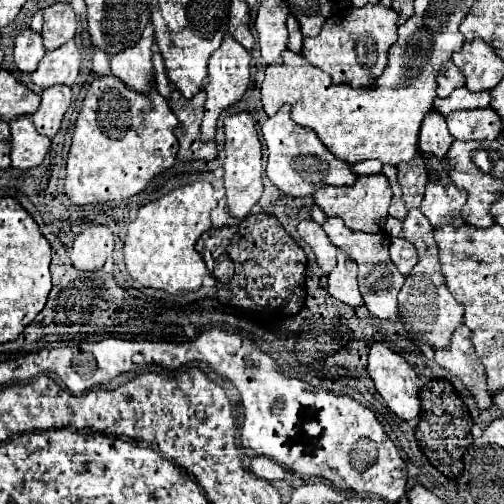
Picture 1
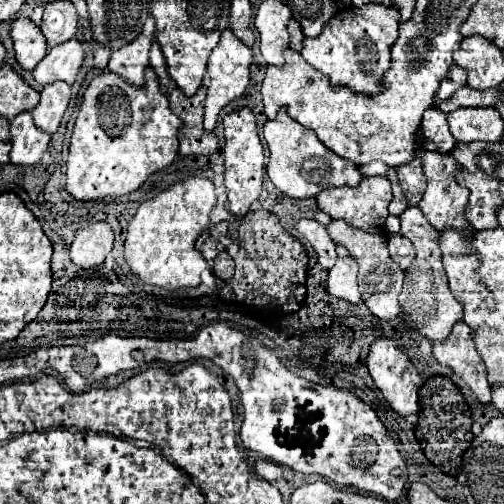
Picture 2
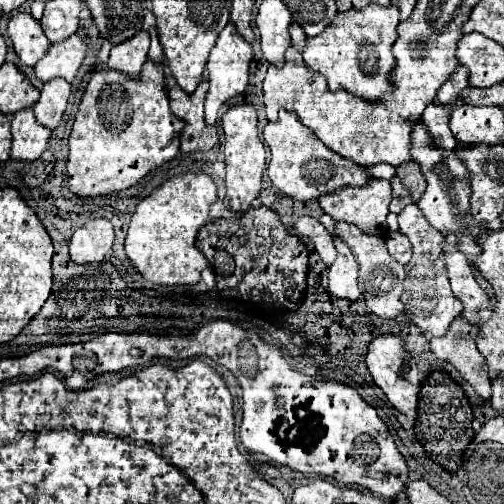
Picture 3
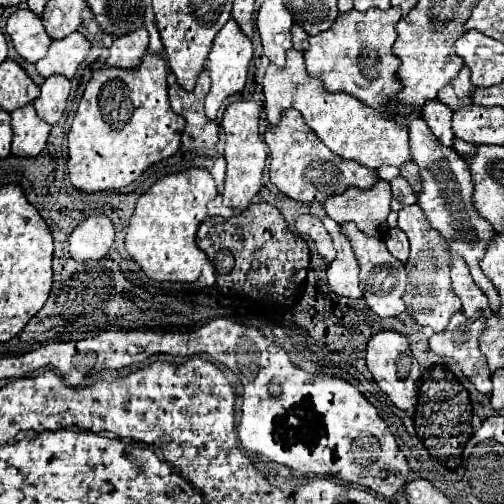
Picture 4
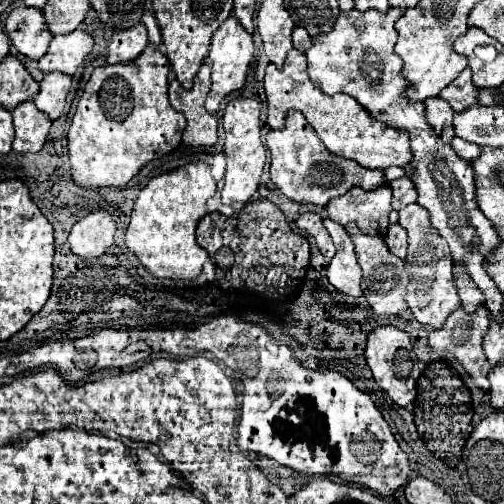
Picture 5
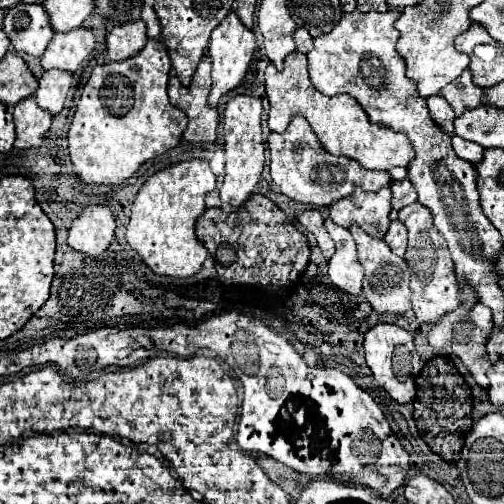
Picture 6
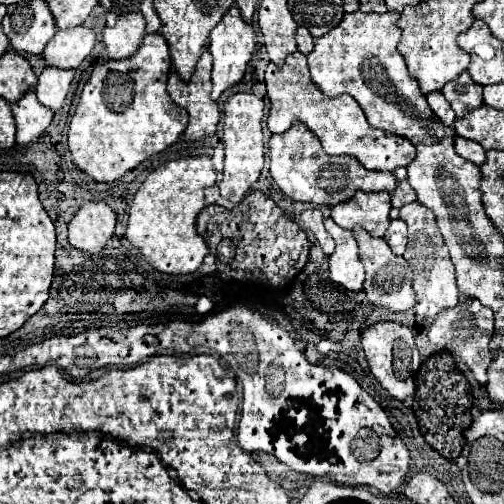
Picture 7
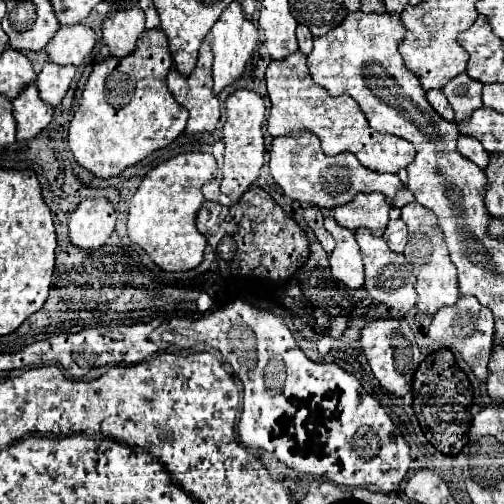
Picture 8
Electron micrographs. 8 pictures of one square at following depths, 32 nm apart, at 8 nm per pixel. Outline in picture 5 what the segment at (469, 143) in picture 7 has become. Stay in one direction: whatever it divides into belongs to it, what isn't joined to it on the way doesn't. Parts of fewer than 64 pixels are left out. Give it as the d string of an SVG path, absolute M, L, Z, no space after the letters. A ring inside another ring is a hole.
M454 136L452 138L452 148L456 150L456 154L460 156L460 158L464 158L464 160L474 160L478 154L480 154L480 146L478 144L470 144L470 142L464 142L464 140L460 140L458 136Z

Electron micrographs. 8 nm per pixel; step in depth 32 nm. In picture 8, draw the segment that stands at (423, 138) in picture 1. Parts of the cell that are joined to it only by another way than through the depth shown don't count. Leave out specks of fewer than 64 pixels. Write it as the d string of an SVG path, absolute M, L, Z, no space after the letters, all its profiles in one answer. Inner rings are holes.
M430 90L430 92L426 94L426 98L428 98L430 106L432 106L444 120L454 122L454 112L452 112L452 108L450 108L446 96L442 94L442 90Z

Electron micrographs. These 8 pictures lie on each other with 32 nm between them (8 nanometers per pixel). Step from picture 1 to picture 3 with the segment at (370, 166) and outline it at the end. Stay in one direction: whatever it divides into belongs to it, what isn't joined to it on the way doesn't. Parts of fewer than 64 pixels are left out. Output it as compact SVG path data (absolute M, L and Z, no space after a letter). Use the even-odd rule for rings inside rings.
M376 164L376 166L372 166L372 168L366 168L366 172L372 174L374 178L388 178L388 180L390 180L396 170L390 168L388 164Z

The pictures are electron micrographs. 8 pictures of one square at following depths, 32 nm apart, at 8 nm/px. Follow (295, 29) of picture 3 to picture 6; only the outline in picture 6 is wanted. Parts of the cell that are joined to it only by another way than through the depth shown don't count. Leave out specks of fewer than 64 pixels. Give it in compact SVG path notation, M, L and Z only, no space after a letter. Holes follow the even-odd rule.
M296 28L294 42L296 42L296 50L302 54L308 54L312 50L312 36L308 34L306 28Z

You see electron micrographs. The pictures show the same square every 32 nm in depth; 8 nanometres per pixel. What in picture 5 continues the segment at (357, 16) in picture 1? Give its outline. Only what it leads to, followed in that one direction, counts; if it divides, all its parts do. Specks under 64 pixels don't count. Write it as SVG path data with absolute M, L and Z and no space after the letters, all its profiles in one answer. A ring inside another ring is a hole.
M390 8L388 12L340 12L334 28L328 34L312 38L312 46L306 52L308 76L322 88L322 92L350 94L364 108L368 108L372 116L378 116L378 120L388 122L394 128L402 128L410 134L410 148L414 156L412 164L416 168L412 180L418 190L418 204L428 210L430 224L446 238L452 258L466 266L468 274L472 276L480 292L486 296L488 310L496 320L500 320L502 294L496 288L494 280L482 268L486 254L498 246L500 236L476 204L472 166L468 166L466 160L460 160L452 146L444 144L434 134L434 130L426 122L424 104L414 104L404 96L404 88L408 88L408 84L400 72L402 58L394 52L394 44L398 38L394 24L400 16L400 8Z

